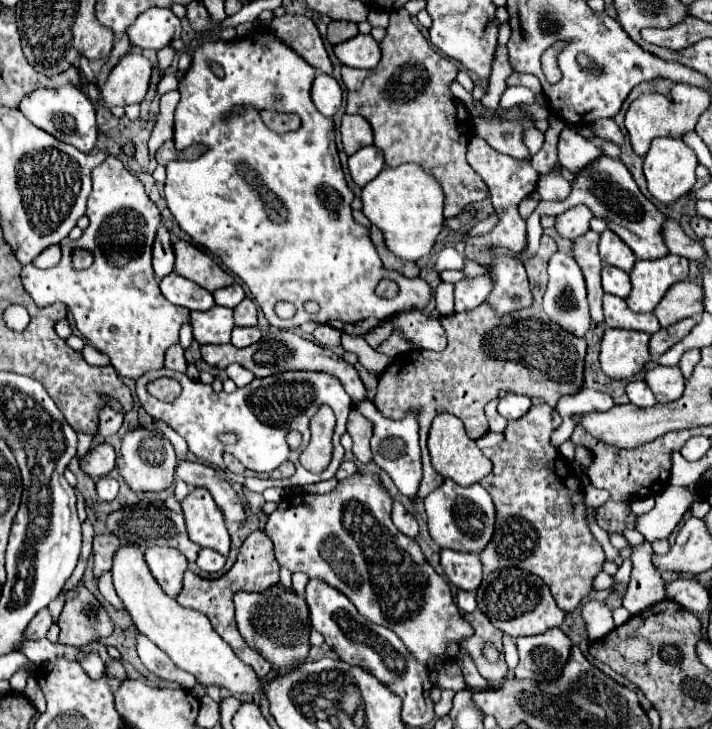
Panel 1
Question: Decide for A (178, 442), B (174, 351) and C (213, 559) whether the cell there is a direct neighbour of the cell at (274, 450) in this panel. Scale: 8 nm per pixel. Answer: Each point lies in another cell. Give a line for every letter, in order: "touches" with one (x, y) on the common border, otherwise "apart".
A: touches (174, 430)
B: touches (174, 369)
C: apart

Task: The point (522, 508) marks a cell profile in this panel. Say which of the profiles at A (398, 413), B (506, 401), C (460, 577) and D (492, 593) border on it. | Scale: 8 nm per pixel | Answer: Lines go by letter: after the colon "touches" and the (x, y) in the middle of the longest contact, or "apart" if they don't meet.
A: touches (549, 404)
B: touches (522, 415)
C: touches (482, 564)
D: touches (535, 575)

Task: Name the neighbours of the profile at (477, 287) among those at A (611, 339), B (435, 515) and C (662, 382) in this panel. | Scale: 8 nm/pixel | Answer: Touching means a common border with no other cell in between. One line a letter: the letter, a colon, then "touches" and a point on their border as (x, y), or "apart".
A: apart
B: apart
C: apart

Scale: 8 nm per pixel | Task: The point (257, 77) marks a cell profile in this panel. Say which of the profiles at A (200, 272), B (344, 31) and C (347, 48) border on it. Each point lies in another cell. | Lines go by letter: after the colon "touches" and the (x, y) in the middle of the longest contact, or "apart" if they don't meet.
A: touches (210, 253)
B: apart
C: apart

